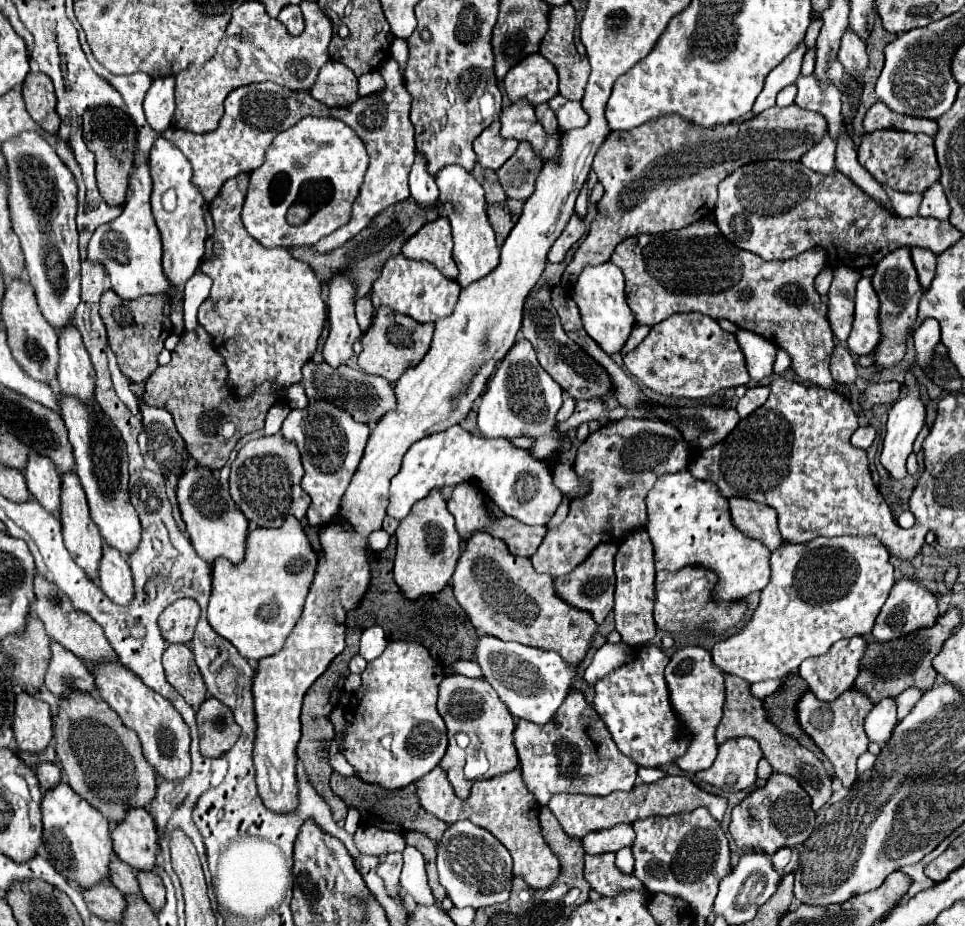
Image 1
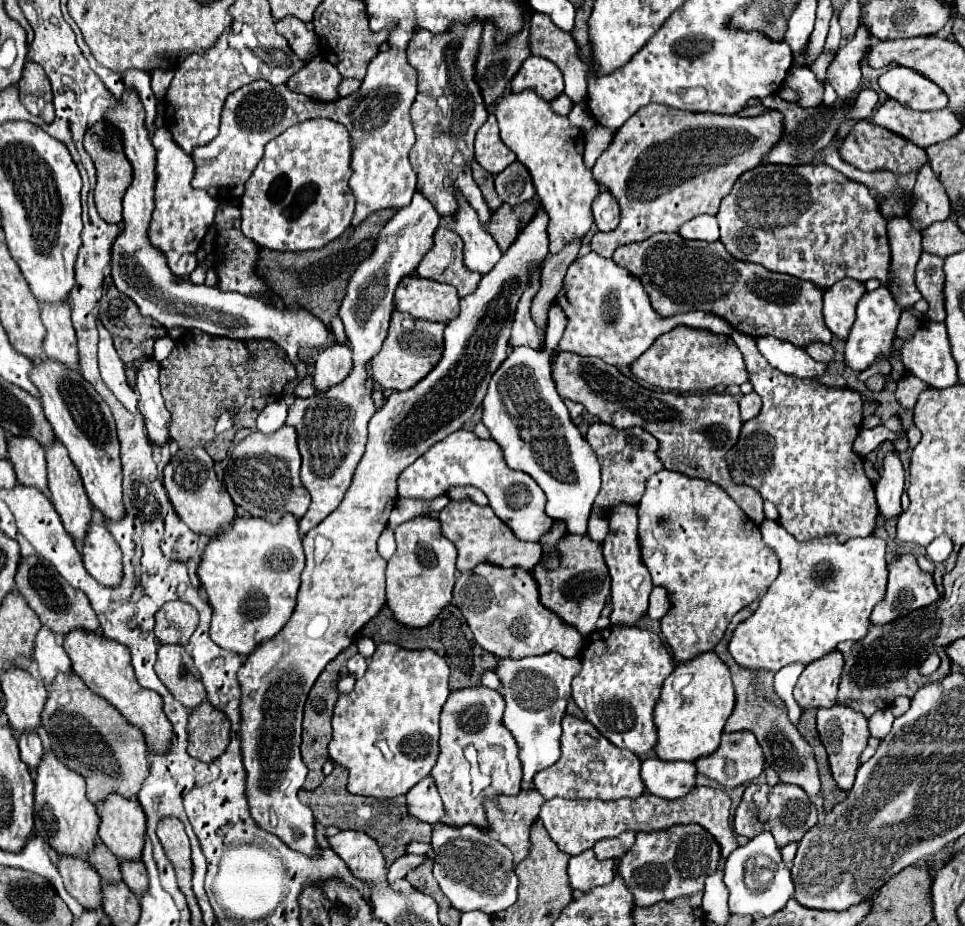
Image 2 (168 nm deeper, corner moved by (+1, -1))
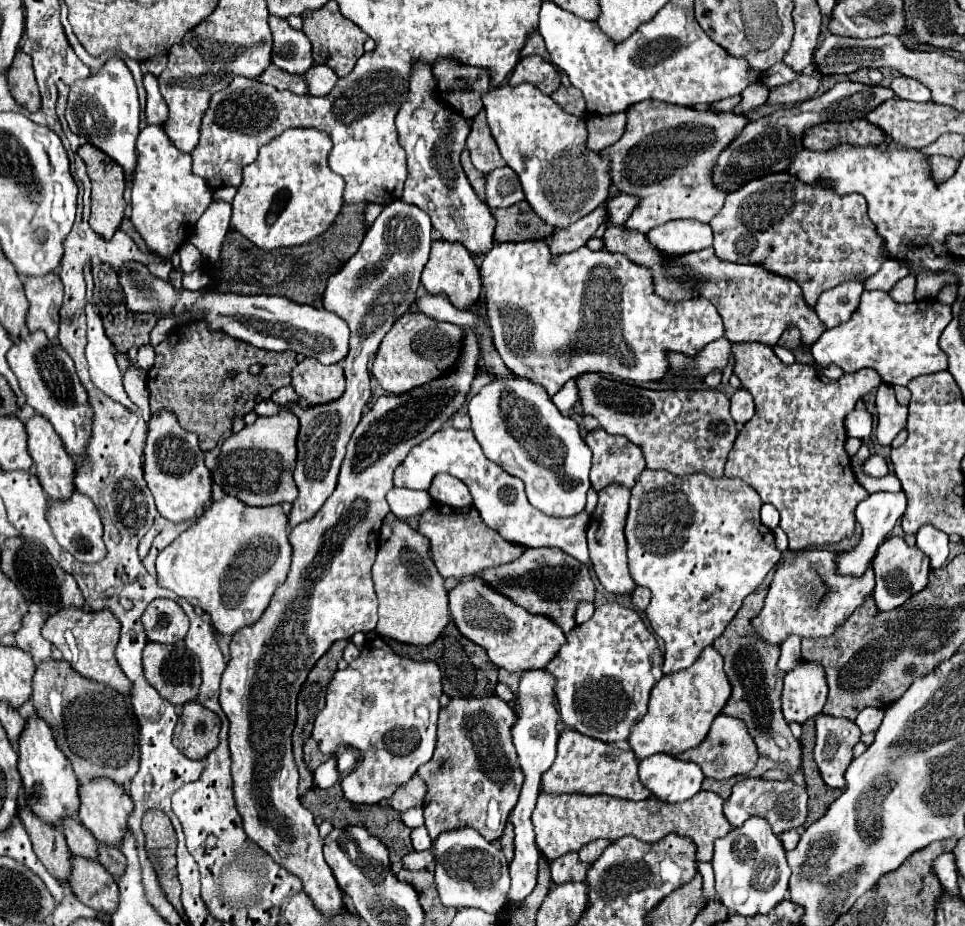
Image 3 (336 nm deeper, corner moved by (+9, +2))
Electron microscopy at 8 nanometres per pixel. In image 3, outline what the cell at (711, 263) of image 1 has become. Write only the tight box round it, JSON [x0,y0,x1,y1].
[603,226,825,346]

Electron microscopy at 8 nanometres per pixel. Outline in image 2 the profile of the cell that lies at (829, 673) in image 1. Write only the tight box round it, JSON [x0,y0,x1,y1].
[793,651,843,709]

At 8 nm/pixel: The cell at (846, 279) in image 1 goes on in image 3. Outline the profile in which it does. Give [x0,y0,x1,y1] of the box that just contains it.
[815,282,863,328]

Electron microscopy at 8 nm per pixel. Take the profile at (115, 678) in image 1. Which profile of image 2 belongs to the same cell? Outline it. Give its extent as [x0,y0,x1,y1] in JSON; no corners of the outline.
[63,629,171,751]

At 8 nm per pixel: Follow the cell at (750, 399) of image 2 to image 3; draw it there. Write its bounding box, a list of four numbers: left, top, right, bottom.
[731,388,755,424]

